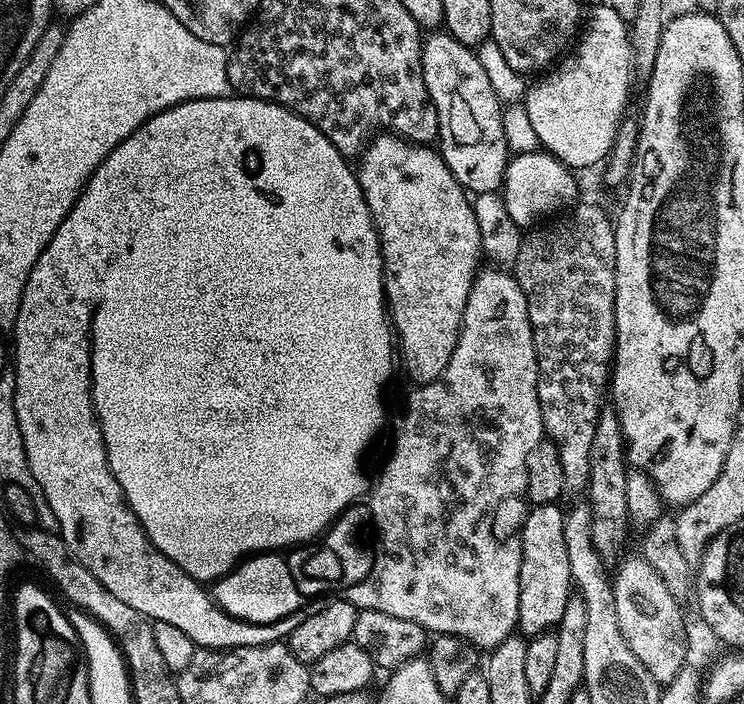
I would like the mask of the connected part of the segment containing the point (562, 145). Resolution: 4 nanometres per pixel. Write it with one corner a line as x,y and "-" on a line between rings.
600,2
589,16
587,13
586,23
578,36
578,43
571,49
572,56
565,55
555,67
539,77
541,80
533,88
531,85
525,91
522,103
530,118
530,126
534,126
534,134
538,134
541,145
545,149
548,147
561,161
555,160
550,153
544,152
545,150
521,152
509,159
508,166
504,170
502,195
506,202
506,210
510,212
510,218
514,218
516,224
535,225
545,218
555,217
563,204
571,205
577,199
576,180
568,173
568,168
564,164
573,164
576,168
588,168
596,163
599,165
612,149
616,128
627,109
624,107
628,104
628,87
632,84
632,76
634,77
632,47
628,37
629,27
629,21
623,20
618,10
611,8
607,2

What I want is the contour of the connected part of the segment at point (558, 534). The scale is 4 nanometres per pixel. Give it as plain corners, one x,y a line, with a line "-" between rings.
559,503
537,504
524,517
520,531
520,593
516,623
525,637
540,636
555,629
566,611
566,602
573,596
570,557
566,554
564,533
565,509

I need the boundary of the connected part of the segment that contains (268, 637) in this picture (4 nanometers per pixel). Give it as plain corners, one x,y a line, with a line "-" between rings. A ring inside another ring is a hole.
229,94
217,100
187,100
181,104
176,104
172,108
154,114
146,123
138,126
138,130
134,130
134,134
130,134
122,143
114,146
114,150
110,150
107,158
92,171
91,178
84,185
80,197
66,214
64,221
58,226
54,238
50,238
50,242
46,246
46,250
42,250
38,262
34,262
34,266
26,278
26,290
22,290
22,306
18,306
14,329
14,335
16,335
16,344
14,340
16,393
12,405
17,410
18,426
21,427
29,469
33,472
42,494
46,496
46,502
50,504
50,509
54,510
55,517
58,518
59,536
66,542
66,546
72,551
79,564
86,566
86,570
90,570
90,574
94,574
94,578
98,578
98,582
102,582
102,586
106,586
106,590
110,590
110,594
114,594
114,598
126,602
126,606
134,606
134,610
138,610
151,621
161,620
178,626
178,630
184,631
196,645
204,650
227,650
230,648
249,648
255,644
275,644
283,641
288,633
294,630
298,620
295,615
290,615
282,620
274,621
272,624
251,624
240,620
238,617
232,617
213,600
209,589
204,589
196,580
215,582
232,571
237,566
238,561
249,554
284,550
282,548
288,548
291,544
300,544
303,540
312,540
316,535
317,539
343,513
345,508
355,505
359,501
356,499
363,492
365,495
366,492
366,484
364,488
364,468
360,465
360,459
363,458
368,443
379,434
380,427
384,424
384,387
387,386
388,379
392,376
394,332
390,327
389,313
386,311
380,246
374,246
374,244
380,244
380,240
372,240
373,234
376,233
376,227
372,221
370,210
366,206
366,198
360,189
357,173
354,171
353,165
351,168
348,164
351,163
310,121
303,120
298,113
291,112
289,108
283,108
280,104
273,104
267,100
257,100
239,94
-
100,296
120,296
120,300
104,300
104,304
96,304
96,300
100,300
-
80,308
90,310
92,332
86,325
80,324
-
256,443
260,443
264,447
261,452
252,452
252,444
-
135,520
144,527
144,532
148,535
149,540
142,541
140,548
136,548
134,541
128,540
128,527

